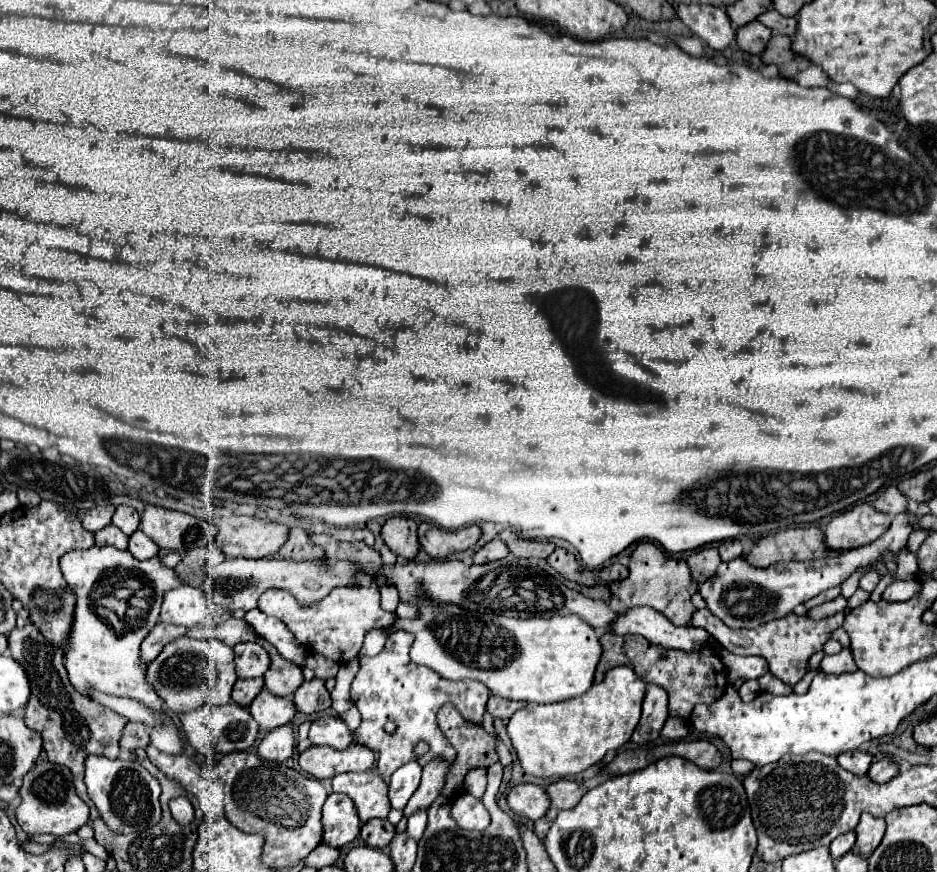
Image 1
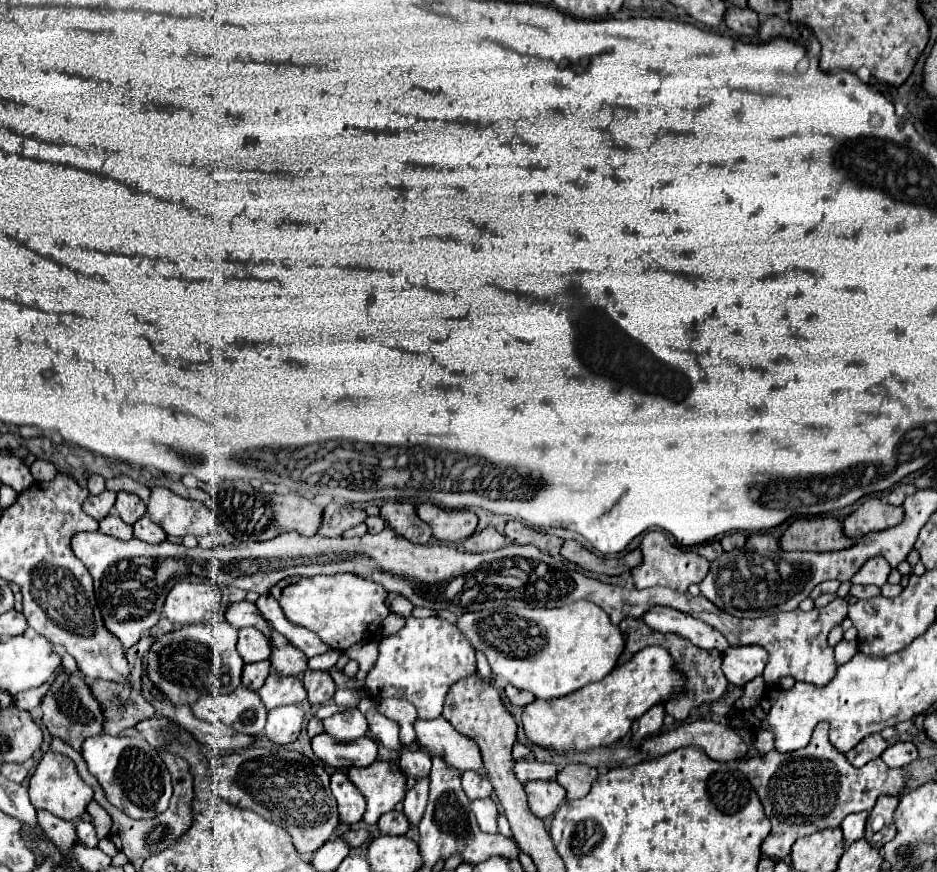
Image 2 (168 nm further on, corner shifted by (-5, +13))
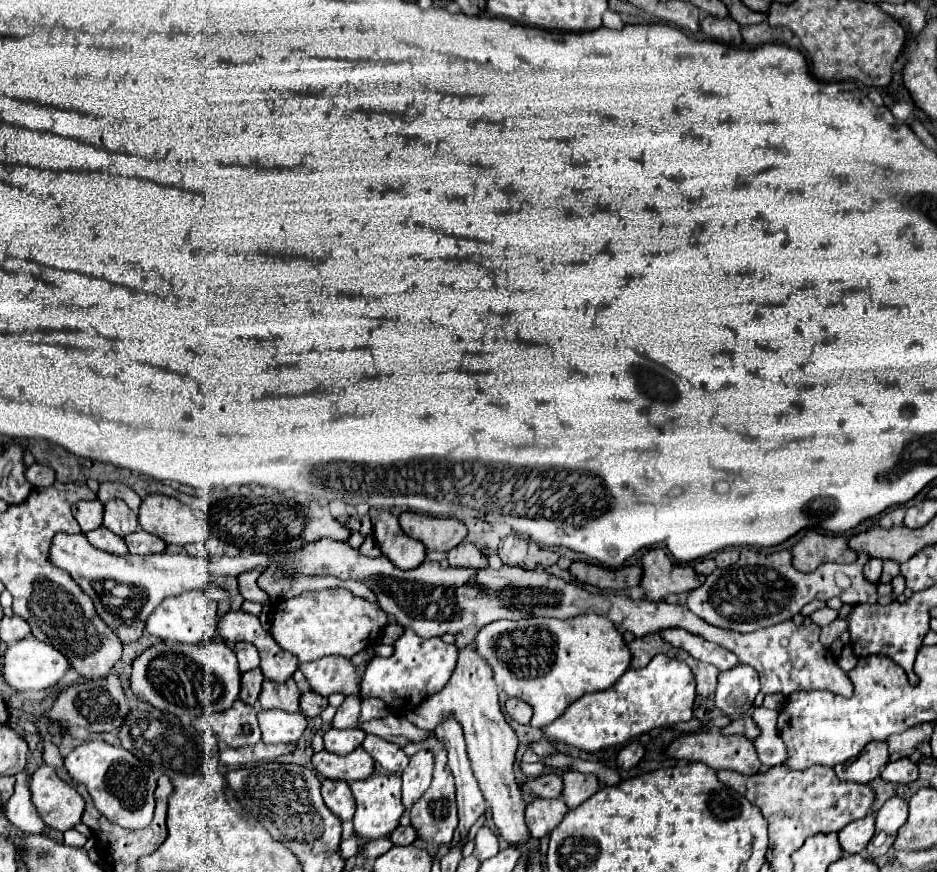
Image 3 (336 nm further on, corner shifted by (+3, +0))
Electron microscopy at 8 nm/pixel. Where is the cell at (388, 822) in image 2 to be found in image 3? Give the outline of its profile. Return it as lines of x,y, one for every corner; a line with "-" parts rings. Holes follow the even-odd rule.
398,826
392,834
390,834
390,840
398,846
406,846
406,844
412,844
416,840
416,830
412,826

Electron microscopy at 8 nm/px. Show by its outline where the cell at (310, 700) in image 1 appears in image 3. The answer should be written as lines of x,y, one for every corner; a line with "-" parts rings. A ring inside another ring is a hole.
304,692
300,698
300,712
308,718
312,716
320,716
320,712
328,706
328,700
316,692

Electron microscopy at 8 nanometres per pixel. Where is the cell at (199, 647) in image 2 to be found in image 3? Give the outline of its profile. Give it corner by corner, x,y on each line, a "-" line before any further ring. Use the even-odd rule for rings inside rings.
160,642
146,648
132,662
130,688
136,698
174,716
200,716
204,712
224,712
240,694
240,670
224,642
212,644
180,644

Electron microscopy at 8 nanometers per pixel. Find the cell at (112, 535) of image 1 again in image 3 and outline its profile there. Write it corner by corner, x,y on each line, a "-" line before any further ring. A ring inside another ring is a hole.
100,526
100,528
92,530
92,532
86,532
86,538
88,538
88,542
92,546
96,546
96,548
100,548
104,552
118,554
118,556
124,556
128,552
126,542
120,536
116,536
114,532
110,532
108,528
104,528
104,526

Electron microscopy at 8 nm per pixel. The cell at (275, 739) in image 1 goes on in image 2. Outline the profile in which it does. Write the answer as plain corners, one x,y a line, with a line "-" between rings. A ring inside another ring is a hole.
300,705
276,707
276,711
268,713
264,733
272,743
278,745
294,743
302,731
302,719
304,719
304,711

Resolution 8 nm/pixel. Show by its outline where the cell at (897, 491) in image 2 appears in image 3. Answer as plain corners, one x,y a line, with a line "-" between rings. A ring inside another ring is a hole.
903,505
894,507
880,518
880,524
882,524
884,528
888,528
888,526
901,526
904,521
905,513
906,508

